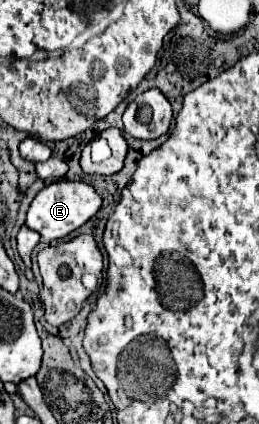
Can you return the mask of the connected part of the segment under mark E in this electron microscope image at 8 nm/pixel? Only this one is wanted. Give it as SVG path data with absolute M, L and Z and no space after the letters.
M53 181L47 187L43 187L37 197L33 199L29 211L27 211L27 227L35 229L43 241L55 241L67 237L71 231L87 223L97 211L101 209L101 197L95 193L95 189L83 181Z

